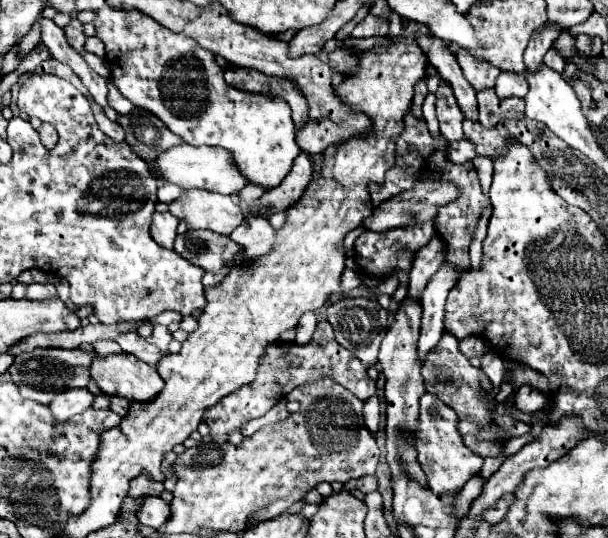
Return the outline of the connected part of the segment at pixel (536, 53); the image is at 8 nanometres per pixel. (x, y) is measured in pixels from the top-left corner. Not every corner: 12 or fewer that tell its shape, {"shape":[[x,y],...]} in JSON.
{"shape":[[546,22],[524,52],[526,68],[540,68],[562,28]]}

